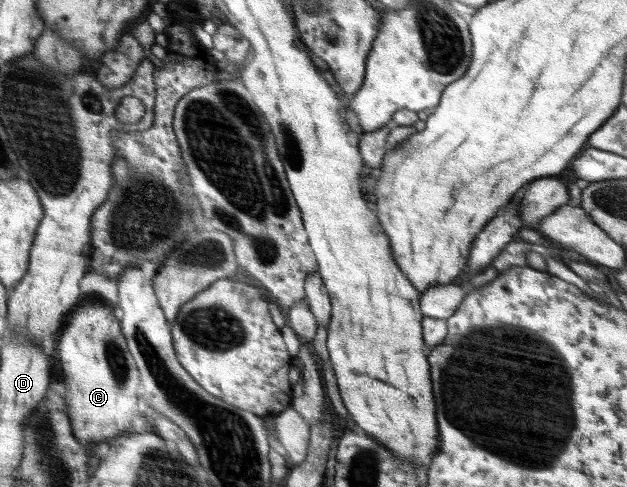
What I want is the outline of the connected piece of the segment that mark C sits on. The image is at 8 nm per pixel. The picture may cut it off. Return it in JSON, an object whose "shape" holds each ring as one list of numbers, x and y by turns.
{"shape":[[84,304,73,309,68,319,67,327,58,336,55,345,55,356,58,368,62,374,62,381,66,386,63,394,68,410,72,435,78,444,86,448,94,448,97,444,107,443,122,432,132,432,133,419,140,416,142,407,138,400,140,391,140,372,136,367,134,357,127,347,125,336,121,333,120,317,116,307,110,304]]}

